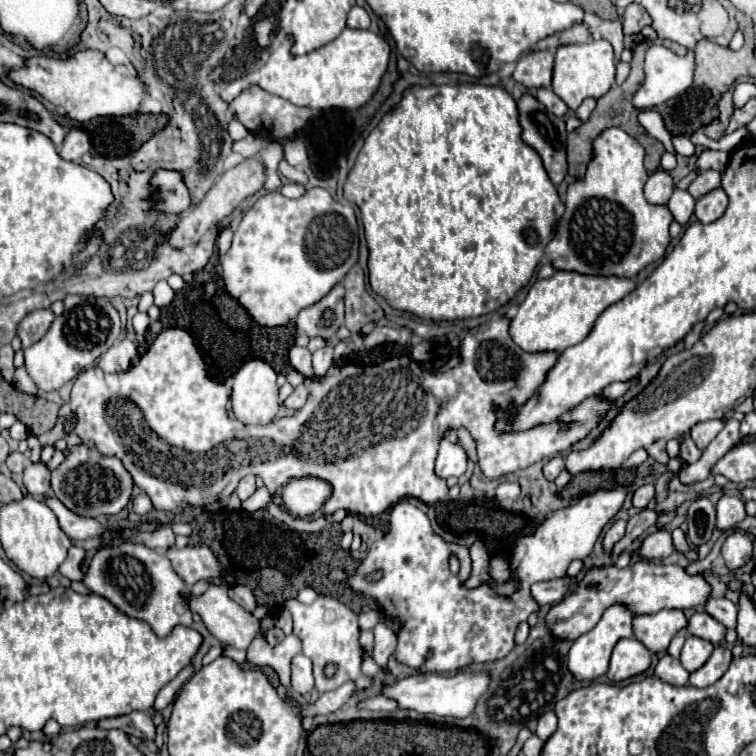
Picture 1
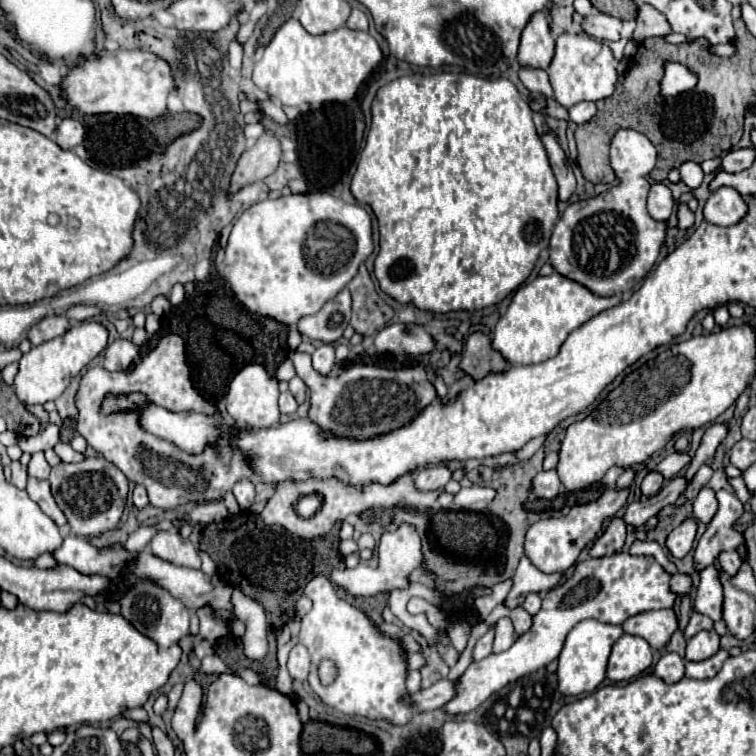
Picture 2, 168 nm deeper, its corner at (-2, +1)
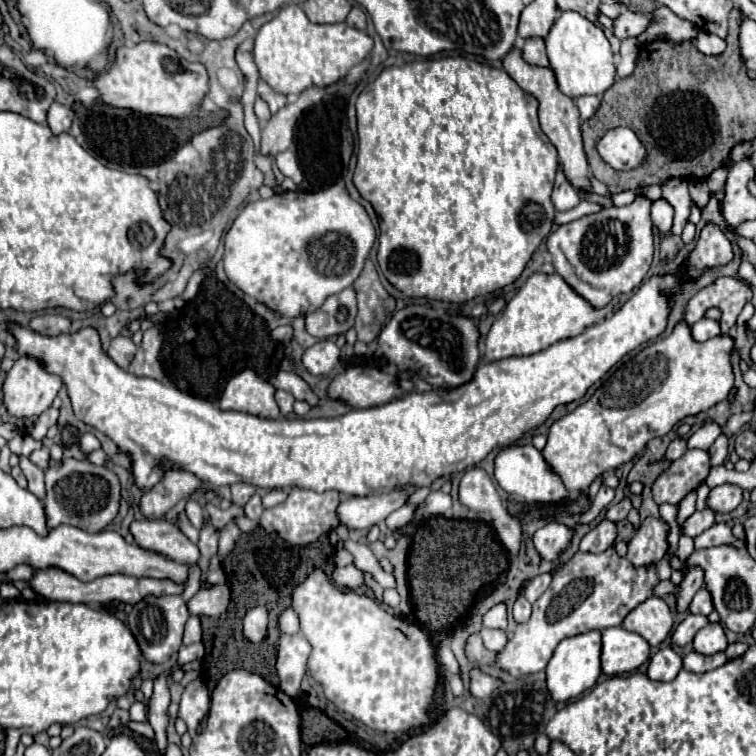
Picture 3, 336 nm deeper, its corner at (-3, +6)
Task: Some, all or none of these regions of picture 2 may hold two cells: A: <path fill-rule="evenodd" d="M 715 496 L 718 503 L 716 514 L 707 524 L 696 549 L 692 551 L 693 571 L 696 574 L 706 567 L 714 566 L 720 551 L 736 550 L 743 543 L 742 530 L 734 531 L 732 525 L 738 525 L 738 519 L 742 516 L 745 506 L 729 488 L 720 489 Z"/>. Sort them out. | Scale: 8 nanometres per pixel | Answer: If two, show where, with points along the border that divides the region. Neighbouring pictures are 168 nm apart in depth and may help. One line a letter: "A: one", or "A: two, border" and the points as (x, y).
A: one

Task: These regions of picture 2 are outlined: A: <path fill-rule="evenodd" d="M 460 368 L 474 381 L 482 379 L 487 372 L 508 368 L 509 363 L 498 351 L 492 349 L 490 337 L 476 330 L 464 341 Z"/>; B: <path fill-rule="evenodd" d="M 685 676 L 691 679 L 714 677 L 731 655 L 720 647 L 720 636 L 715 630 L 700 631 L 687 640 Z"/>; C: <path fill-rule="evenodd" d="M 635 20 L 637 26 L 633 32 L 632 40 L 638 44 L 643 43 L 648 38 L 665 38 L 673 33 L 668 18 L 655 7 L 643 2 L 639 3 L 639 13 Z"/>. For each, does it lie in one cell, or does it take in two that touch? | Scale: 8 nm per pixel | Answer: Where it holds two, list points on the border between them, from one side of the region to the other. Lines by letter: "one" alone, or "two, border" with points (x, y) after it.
A: one
B: two, border (720, 649), (702, 660), (685, 660)
C: one

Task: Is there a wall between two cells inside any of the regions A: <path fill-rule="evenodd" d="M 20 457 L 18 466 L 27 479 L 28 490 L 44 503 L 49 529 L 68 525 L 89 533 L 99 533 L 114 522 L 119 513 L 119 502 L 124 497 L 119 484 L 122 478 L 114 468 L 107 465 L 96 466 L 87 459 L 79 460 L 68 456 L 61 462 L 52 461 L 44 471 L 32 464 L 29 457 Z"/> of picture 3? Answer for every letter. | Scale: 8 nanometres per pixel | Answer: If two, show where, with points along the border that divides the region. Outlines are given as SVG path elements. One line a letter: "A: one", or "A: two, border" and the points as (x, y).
A: two, border (44, 471), (45, 497), (43, 501)

